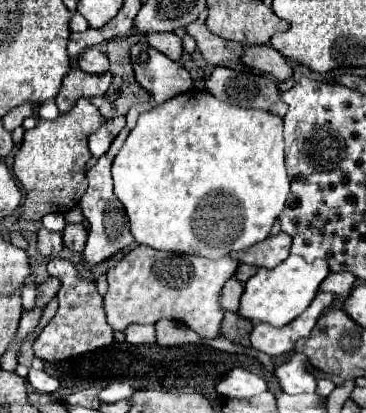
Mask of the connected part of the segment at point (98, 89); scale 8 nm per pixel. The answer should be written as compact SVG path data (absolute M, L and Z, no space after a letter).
M70 70L64 76L62 88L56 96L56 104L60 108L60 112L68 112L80 98L94 98L94 96L102 96L108 86L112 82L112 74L86 74L82 70Z

